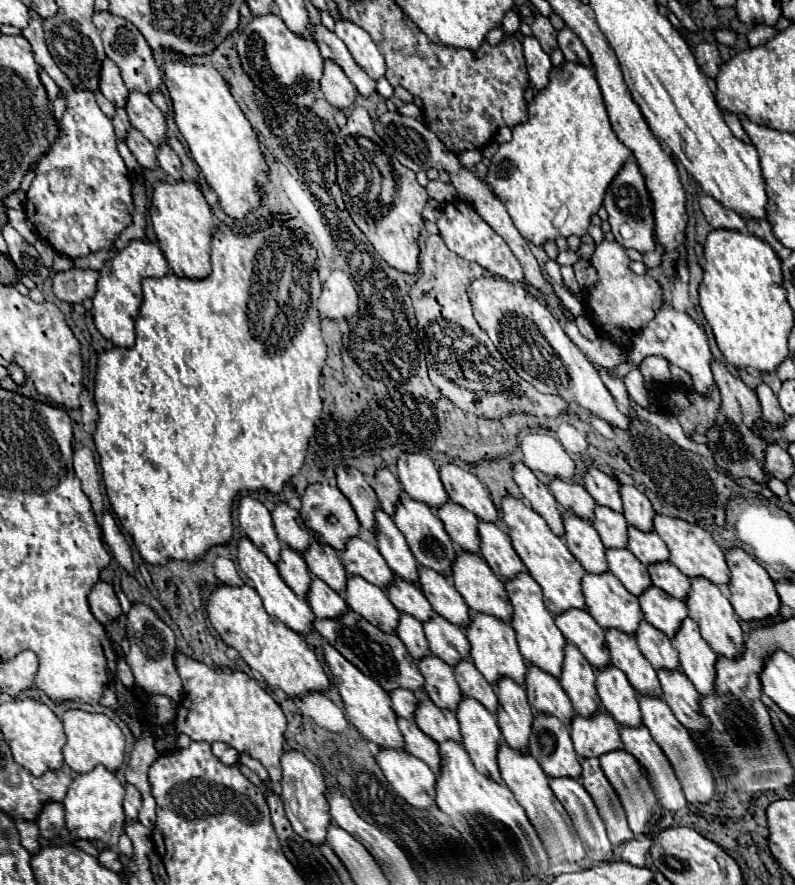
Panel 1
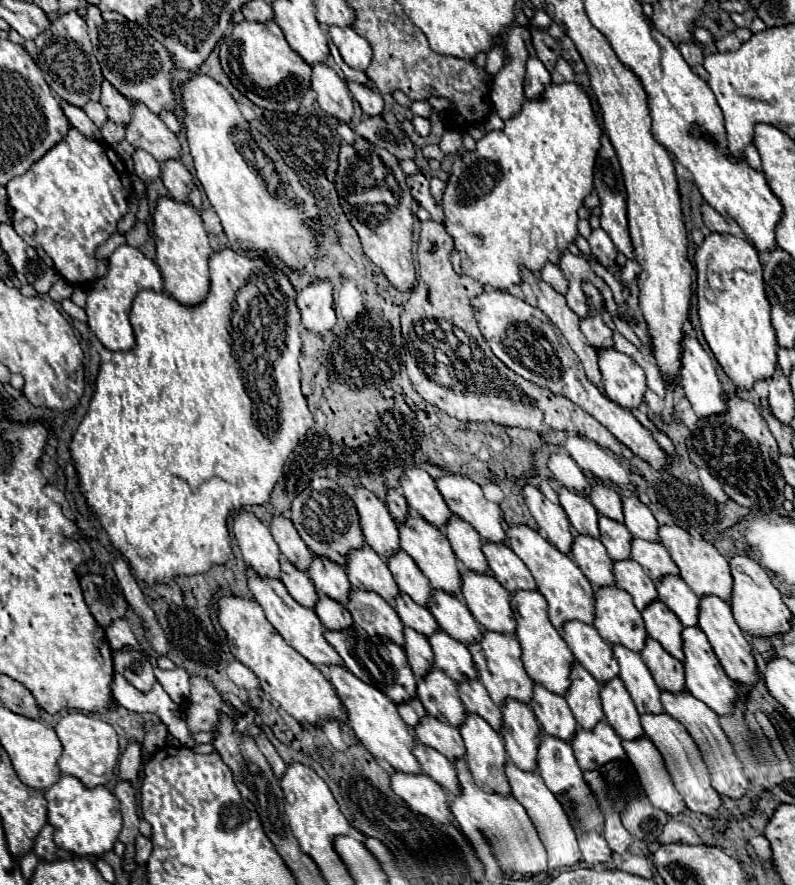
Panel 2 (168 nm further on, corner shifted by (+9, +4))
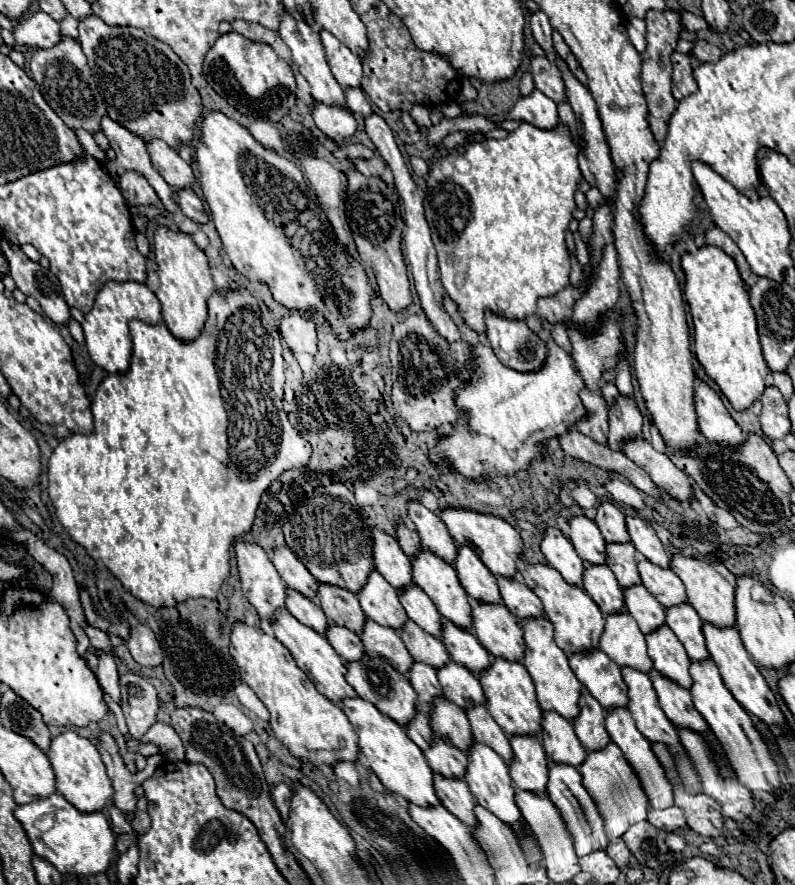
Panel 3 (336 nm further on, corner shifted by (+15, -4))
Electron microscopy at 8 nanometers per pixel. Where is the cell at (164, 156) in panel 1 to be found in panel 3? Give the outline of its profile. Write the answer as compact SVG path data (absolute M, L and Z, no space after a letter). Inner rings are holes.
M192 188L178 190L176 196L178 196L178 206L180 206L180 210L182 210L190 220L194 220L194 222L198 222L198 224L206 224L206 222L208 222L208 214L206 214L206 210L204 210L204 206L202 206L202 200L194 194Z

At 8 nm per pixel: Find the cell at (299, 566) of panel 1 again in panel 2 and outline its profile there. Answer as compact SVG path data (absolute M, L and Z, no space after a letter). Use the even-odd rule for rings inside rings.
M282 558L280 564L282 564L280 580L286 586L286 590L290 592L290 596L298 604L302 604L306 608L314 608L314 604L318 600L318 594L316 594L316 588L312 584L312 580L308 578L308 574L302 572L302 570L298 570L298 568L294 568L294 564L290 564L284 558Z

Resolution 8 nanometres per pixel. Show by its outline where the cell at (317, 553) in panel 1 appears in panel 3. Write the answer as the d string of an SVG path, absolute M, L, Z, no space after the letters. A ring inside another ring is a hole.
M320 584L318 600L330 622L338 626L346 626L354 634L360 634L364 630L366 616L360 608L360 602L356 600L356 594L338 586Z

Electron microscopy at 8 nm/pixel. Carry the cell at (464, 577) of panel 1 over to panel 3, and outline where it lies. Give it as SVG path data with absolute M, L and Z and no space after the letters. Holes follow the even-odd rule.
M474 602L472 618L476 638L492 656L512 662L524 658L524 636L520 636L518 620L504 604Z

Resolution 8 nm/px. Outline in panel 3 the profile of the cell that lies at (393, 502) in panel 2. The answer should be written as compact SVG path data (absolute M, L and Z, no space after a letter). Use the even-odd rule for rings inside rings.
M398 526L398 544L402 546L402 550L404 550L404 554L408 558L414 558L420 552L420 548L422 548L420 536L416 532L408 530L406 526Z

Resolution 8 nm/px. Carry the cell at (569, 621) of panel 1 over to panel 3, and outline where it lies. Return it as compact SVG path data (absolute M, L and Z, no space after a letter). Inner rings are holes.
M602 650L570 656L570 668L604 710L628 706L628 688L620 666L614 664Z

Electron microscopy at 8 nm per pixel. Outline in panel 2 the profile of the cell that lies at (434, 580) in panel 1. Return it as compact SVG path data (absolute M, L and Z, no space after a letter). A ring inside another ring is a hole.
M432 590L432 598L428 600L428 610L436 618L438 626L456 640L462 640L464 644L480 640L482 636L480 624L474 620L468 606L460 602L454 594L444 590Z

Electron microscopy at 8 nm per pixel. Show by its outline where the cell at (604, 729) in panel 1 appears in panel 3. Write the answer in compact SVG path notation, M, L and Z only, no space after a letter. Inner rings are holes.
M610 742L604 750L588 752L584 764L578 766L578 772L582 774L584 788L590 792L590 796L598 804L598 810L606 824L608 838L620 838L632 824L646 820L646 814L650 808L648 798L640 786L638 776L632 770L632 766L628 764L622 750L614 742Z

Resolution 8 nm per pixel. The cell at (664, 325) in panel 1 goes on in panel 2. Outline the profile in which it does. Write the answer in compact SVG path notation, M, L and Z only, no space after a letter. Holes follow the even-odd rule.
M688 334L682 338L678 384L684 388L684 396L690 400L698 418L726 410L722 400L724 390L716 378L712 358L706 354L702 344Z

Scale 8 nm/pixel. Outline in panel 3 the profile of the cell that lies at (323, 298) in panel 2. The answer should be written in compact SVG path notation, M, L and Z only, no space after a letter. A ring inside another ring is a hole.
M290 312L290 316L282 318L280 326L280 336L284 344L294 352L294 354L316 354L316 326L308 318L304 318L300 312Z

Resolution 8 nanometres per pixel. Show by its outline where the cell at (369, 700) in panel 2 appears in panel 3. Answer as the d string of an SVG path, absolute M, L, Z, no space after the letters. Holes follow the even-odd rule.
M346 698L342 700L342 710L348 716L350 724L354 726L358 738L360 738L360 752L368 758L374 774L380 778L380 782L394 794L406 798L408 802L416 806L436 806L440 804L440 798L434 790L434 772L428 766L422 750L408 738L404 726L396 724L392 718L378 712L378 708L362 698Z

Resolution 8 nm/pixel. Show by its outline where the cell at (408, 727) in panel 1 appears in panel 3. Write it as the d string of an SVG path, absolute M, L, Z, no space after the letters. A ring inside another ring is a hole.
M440 774L434 776L434 784L436 784L436 794L442 800L444 808L450 810L456 818L460 818L466 826L474 828L476 826L476 798L472 796L468 784L464 780L452 780L452 778L444 778Z

